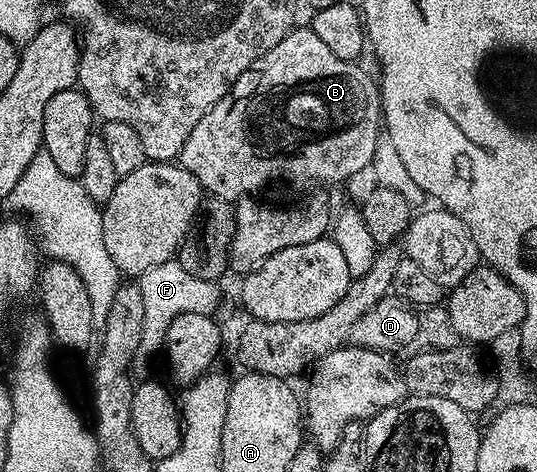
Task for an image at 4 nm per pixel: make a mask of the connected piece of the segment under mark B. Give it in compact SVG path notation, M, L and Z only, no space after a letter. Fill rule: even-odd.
M309 26L291 29L273 50L269 50L193 126L193 134L185 138L177 163L189 170L214 199L238 202L250 197L270 180L316 180L319 184L339 184L358 172L366 173L373 162L377 142L383 128L383 97L379 85L358 63L337 58L313 34Z

